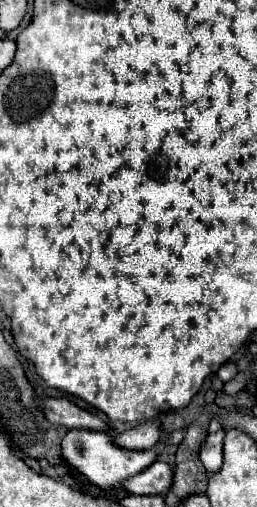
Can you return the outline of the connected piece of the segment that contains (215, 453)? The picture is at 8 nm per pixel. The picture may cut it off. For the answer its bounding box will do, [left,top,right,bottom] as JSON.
[201,430,225,472]

